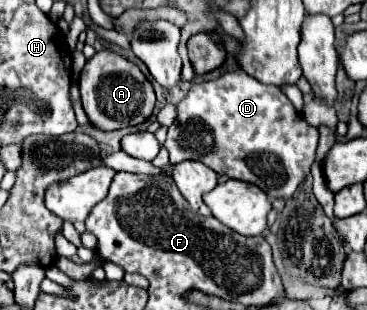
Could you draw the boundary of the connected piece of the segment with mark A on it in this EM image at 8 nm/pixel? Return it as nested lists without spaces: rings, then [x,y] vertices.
[[[108,49],[98,51],[92,59],[86,61],[80,73],[78,85],[82,95],[82,107],[88,115],[88,121],[102,131],[136,127],[144,123],[152,115],[154,103],[156,103],[152,83],[144,77],[138,65]]]

